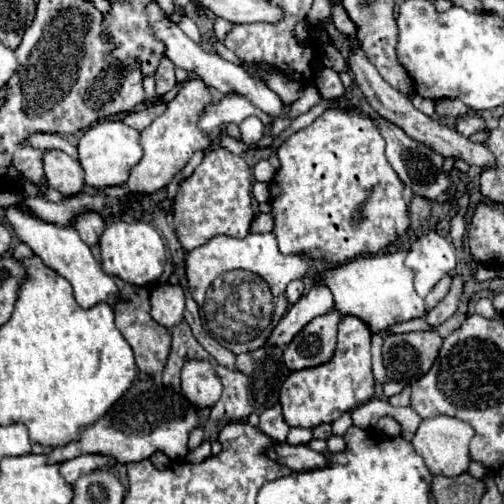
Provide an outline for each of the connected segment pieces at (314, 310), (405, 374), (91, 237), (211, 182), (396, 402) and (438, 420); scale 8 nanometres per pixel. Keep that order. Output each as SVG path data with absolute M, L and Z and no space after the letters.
M315 286L307 294L299 298L297 304L293 304L287 314L281 318L281 322L275 326L269 342L271 344L289 344L293 336L309 324L317 316L325 316L335 310L333 294L327 286Z
M435 332L391 334L383 338L383 364L387 378L399 384L417 382L437 358L441 338Z
M87 210L87 212L81 212L81 214L75 216L73 228L79 232L79 236L83 238L83 242L87 242L89 246L93 246L99 240L99 236L101 236L101 232L105 228L105 222L101 220L101 216L97 212Z
M225 148L211 150L209 158L203 158L195 172L179 182L177 198L173 204L175 234L185 252L203 246L217 234L233 238L245 238L251 222L255 220L251 196L251 168L241 156L227 152Z
M405 386L403 392L391 396L389 402L391 402L393 406L409 406L409 404L411 404L411 386Z
M435 416L435 418L427 418L421 422L421 426L415 432L413 438L413 446L415 452L423 456L425 466L429 468L431 474L435 476L459 476L463 472L467 472L469 464L471 464L471 456L469 456L469 442L475 436L473 428L459 420L459 418L449 418L449 416Z

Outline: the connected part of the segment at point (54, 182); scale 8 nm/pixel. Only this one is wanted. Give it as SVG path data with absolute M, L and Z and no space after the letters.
M45 150L43 152L43 168L49 186L57 188L65 196L73 196L83 188L83 168L75 158L65 154L63 150Z

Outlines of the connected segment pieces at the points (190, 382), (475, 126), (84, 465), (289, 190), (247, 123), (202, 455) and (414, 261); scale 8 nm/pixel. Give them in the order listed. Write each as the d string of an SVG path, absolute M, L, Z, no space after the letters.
M187 360L181 370L181 392L197 408L213 406L221 396L221 378L207 360Z
M463 116L455 122L455 130L461 132L463 136L471 136L473 132L485 128L485 120L479 116Z
M83 454L83 456L77 456L73 460L65 460L59 464L59 472L61 476L65 478L65 482L73 484L79 476L83 474L89 474L93 470L99 470L103 466L115 466L117 462L113 458L107 458L107 456L99 456L99 454Z
M329 108L313 124L289 136L279 148L281 168L269 182L271 208L275 214L275 236L283 254L307 252L315 260L345 262L361 252L377 252L397 240L407 228L407 204L401 196L403 184L385 156L385 140L373 118L365 112Z
M249 116L245 118L241 124L239 124L239 130L241 130L241 138L247 142L247 144L255 144L263 138L265 134L265 126L261 124L259 118L255 116Z
M203 442L199 448L195 448L195 450L191 450L191 452L187 454L187 462L199 464L199 462L203 462L209 454L211 454L211 443Z
M425 230L411 244L405 266L415 270L415 290L425 298L447 272L455 270L455 248L435 230Z

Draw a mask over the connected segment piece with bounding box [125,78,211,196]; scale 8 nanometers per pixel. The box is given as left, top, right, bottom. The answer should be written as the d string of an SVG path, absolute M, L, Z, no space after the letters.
M197 78L197 80L187 80L181 88L181 92L167 104L167 110L151 122L141 132L141 148L143 148L143 158L139 164L135 164L129 172L129 178L125 182L127 190L131 194L139 196L149 196L163 186L167 186L173 176L189 162L195 150L209 150L211 140L197 128L199 114L203 112L205 104L211 102L211 94L207 86Z

